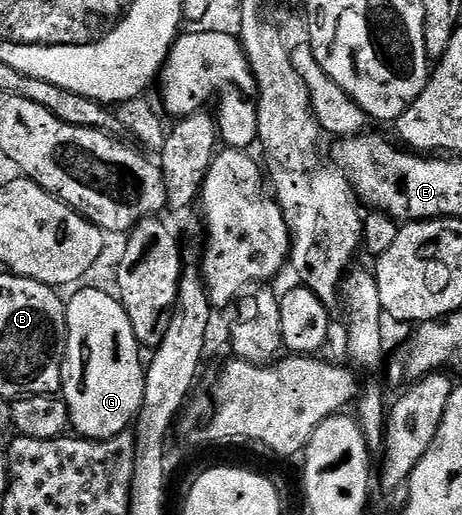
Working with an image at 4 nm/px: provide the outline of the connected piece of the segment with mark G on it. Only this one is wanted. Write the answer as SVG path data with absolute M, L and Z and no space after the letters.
M78 288L73 298L68 298L65 307L65 318L67 319L67 335L69 338L65 340L65 362L61 368L61 391L60 396L67 403L69 408L69 421L71 429L78 437L89 437L93 441L106 441L111 439L115 435L126 432L136 422L137 412L141 410L141 404L143 403L143 391L145 390L145 370L147 368L146 362L141 361L141 354L143 354L143 348L140 342L137 341L135 331L132 330L131 319L128 318L127 311L121 305L121 302L111 292L104 293L101 289L81 289Z

